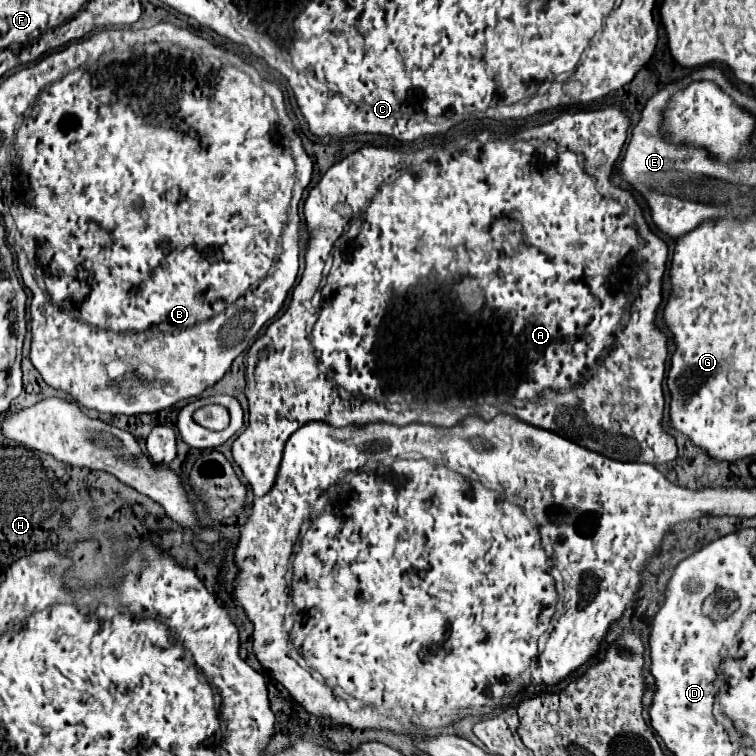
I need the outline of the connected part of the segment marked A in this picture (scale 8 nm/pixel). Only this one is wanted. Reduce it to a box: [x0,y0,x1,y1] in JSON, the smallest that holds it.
[232,105,676,496]

